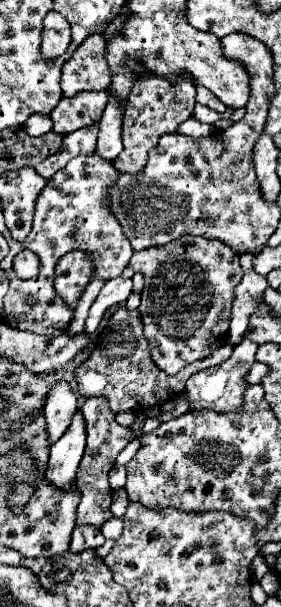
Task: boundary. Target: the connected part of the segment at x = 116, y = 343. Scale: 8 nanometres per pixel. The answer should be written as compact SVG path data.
M118 309L114 311L114 315L110 317L108 325L102 329L98 345L94 349L94 353L90 355L90 359L86 363L82 363L76 369L76 381L78 381L78 393L84 397L108 397L110 401L110 409L114 413L120 411L146 411L152 407L160 407L166 401L174 399L176 395L180 395L186 387L186 381L190 375L194 375L194 371L200 369L208 369L212 365L218 365L222 361L226 361L232 355L232 345L226 343L220 349L216 349L216 353L212 357L206 357L194 365L188 365L184 371L178 373L178 377L170 377L164 371L160 371L148 351L148 341L142 335L142 321L140 321L140 313L128 311L128 309Z

